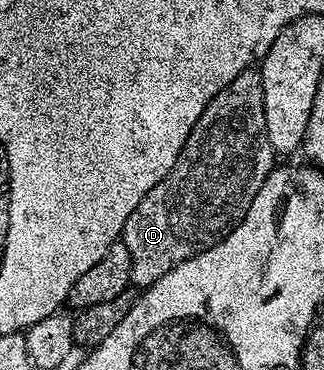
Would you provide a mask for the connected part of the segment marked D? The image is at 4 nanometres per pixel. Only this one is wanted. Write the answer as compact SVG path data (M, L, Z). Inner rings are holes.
M256 68L243 70L218 96L206 104L202 116L198 116L198 124L190 132L186 144L180 150L178 160L174 160L174 168L166 172L166 176L130 212L130 220L126 220L122 240L126 248L130 248L131 285L143 288L162 280L166 272L170 272L178 264L214 248L228 235L228 231L246 216L250 208L250 200L258 196L258 188L266 180L266 176L274 168L274 151L266 136L266 112L262 108L262 80Z

